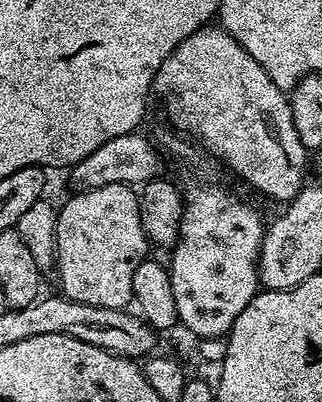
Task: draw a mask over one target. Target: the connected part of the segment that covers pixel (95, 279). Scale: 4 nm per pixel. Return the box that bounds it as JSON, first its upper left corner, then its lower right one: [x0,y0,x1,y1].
[56,184,144,309]

